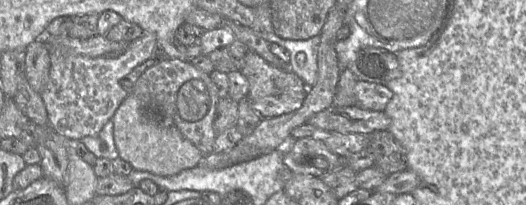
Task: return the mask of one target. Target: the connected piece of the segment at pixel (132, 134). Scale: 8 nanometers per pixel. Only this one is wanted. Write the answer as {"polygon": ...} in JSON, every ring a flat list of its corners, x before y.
{"polygon":[[128,93,112,117,113,136,119,158,130,163,134,170,159,176,172,176,201,163,204,155,172,125,149,120,137,96]]}

